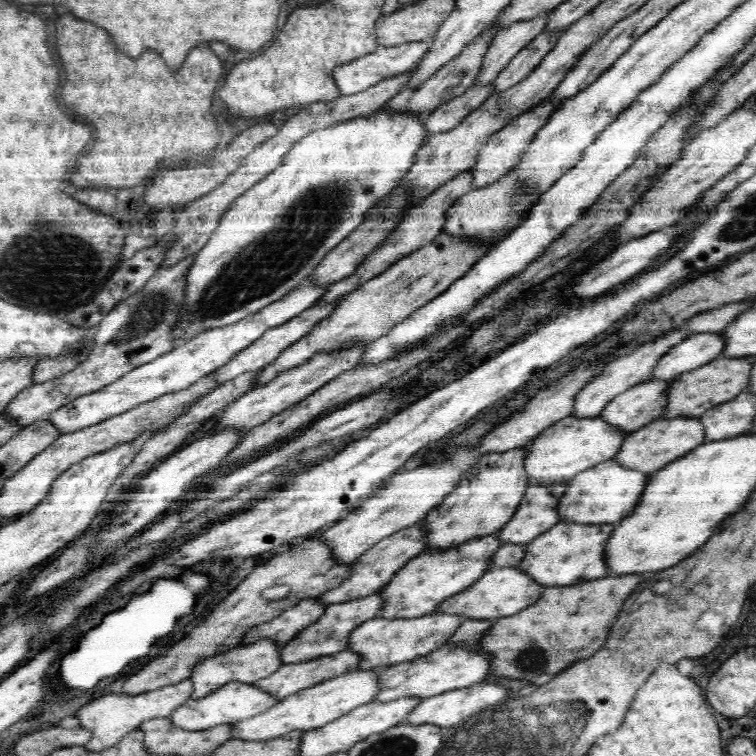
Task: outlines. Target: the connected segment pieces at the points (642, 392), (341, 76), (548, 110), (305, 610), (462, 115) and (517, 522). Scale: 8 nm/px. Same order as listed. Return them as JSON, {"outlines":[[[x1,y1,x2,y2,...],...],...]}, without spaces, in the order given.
{"outlines":[[[648,380,631,386,603,407,598,417,607,425,628,434,640,430,650,422,663,418,667,405,667,387,664,381]],[[426,38,421,41,402,43,396,46,379,45,375,51,370,54,352,59,348,63,340,63,331,70,331,77,340,91,340,95,356,94,366,90,369,86,374,86,383,79,390,78,392,75,403,74,415,67,415,63,427,54,432,48,432,38]],[[552,94,542,99,533,109,518,115,509,125,503,126,495,132,488,142,479,150,476,164,471,169,474,173,472,184,474,189,485,189,500,181,510,170,522,160,530,142,537,136,537,132,550,120,550,116,556,113,565,99,558,99]],[[314,597,301,600,296,606,283,610,276,618,250,628,243,636,241,645,256,641,274,641,276,645,283,647,303,627,313,623,325,608,326,605]],[[495,82,470,87,460,96,441,104,436,110,426,115,424,129,426,136,452,130,459,125,473,110,480,108,494,90]],[[529,485,515,510,515,514,511,515,511,519,501,529,494,532,496,540,501,545,526,544,526,542,530,542,532,538,542,534,542,530,548,530,550,526,554,526,558,522,557,502,557,497,550,493,548,487]]]}

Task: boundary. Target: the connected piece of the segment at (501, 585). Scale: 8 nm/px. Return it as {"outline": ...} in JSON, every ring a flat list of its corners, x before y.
{"outline":[[496,568,490,572,486,571,482,578,471,583,466,590,450,595,445,601,439,603,435,612,456,615,465,620,492,621,502,618,502,616,516,614,518,610,530,606,530,602,534,602,534,598,538,598,538,594,542,594,542,586,538,586,536,582,530,582,530,578,526,578,526,574,522,574,520,570]]}

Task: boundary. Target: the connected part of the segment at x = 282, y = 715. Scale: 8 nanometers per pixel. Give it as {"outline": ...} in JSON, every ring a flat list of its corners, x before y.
{"outline":[[379,670,354,671,287,695,286,698,274,703,274,706,268,707,266,711,230,724,231,734,228,736,231,740,238,741,265,741,293,730,309,731,324,726,327,722,350,713,354,708,371,702,372,696,379,690,376,671]]}

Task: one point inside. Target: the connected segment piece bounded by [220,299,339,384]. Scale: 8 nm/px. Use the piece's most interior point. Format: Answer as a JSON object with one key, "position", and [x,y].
{"position":[272,343]}

